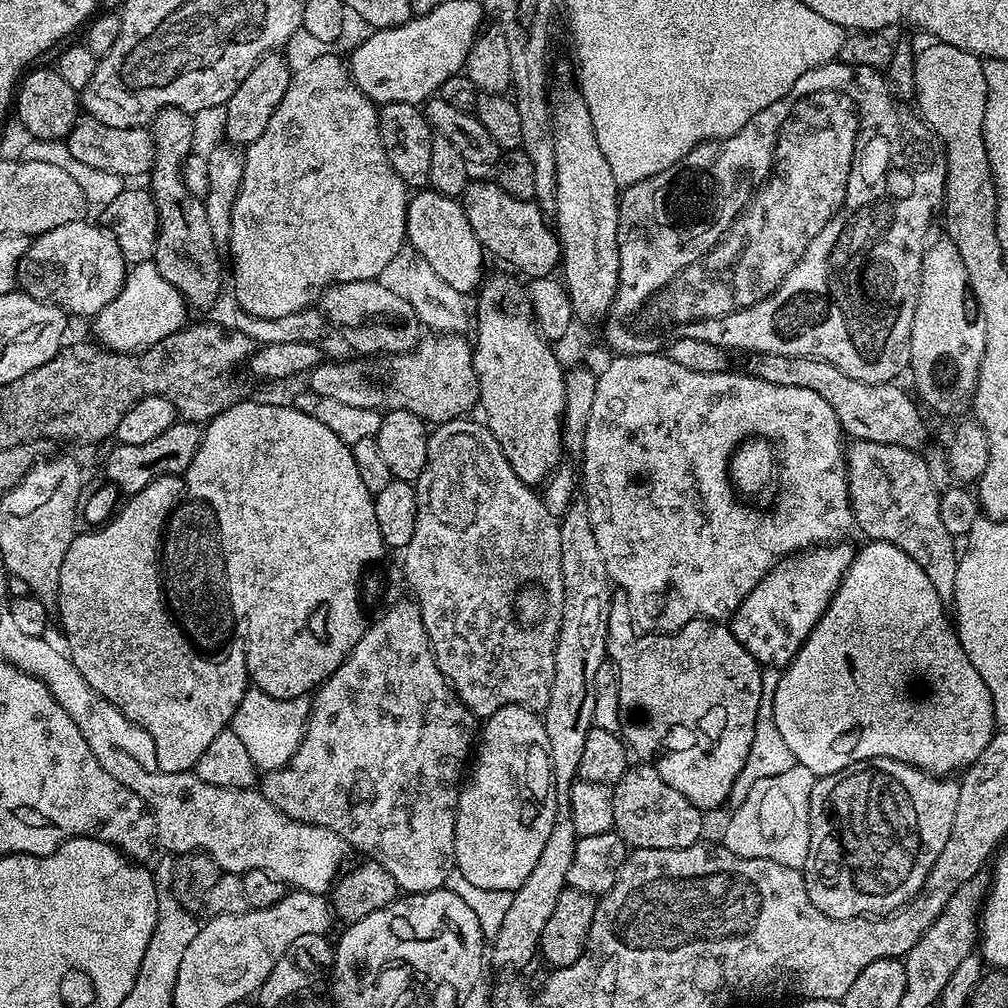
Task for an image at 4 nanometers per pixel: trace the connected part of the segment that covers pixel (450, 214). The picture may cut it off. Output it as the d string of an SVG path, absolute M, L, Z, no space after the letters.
M431 190L417 191L408 202L406 240L430 264L442 282L465 294L475 293L481 287L485 279L486 253L474 230L470 230L464 205L459 199Z

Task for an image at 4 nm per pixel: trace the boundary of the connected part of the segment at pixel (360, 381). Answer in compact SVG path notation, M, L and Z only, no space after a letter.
M428 334L411 350L393 355L388 364L388 377L381 388L368 380L368 372L360 364L328 364L321 362L310 373L312 388L319 398L334 398L346 406L362 406L377 410L405 408L429 425L459 420L477 407L480 387L472 365L471 351L464 349L463 335Z

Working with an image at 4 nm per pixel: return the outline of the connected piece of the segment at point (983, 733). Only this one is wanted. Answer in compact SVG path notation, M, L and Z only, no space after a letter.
M874 540L865 543L865 548L855 553L852 556L852 565L848 567L848 573L845 574L842 582L838 586L838 590L834 594L834 598L828 604L828 609L822 614L822 618L814 626L814 630L806 638L806 642L800 648L800 653L795 656L794 659L788 663L788 667L783 669L779 673L780 681L776 687L776 694L774 700L774 722L778 722L778 731L782 733L782 738L786 742L786 746L790 746L790 751L794 753L794 758L798 764L806 766L806 770L813 772L817 778L821 776L829 776L835 772L840 772L843 768L848 767L850 763L850 757L848 757L848 748L860 748L859 755L864 758L871 758L873 756L885 756L891 760L897 760L903 764L909 764L915 768L921 768L924 772L927 772L929 776L938 776L941 778L951 777L952 772L957 772L957 774L963 773L978 757L984 754L986 746L992 741L994 733L997 731L998 725L996 719L994 718L994 706L992 705L992 699L990 698L990 690L986 690L986 682L982 682L982 677L978 675L978 670L974 670L974 666L970 662L970 658L966 658L966 650L962 650L960 645L960 639L956 636L956 629L954 627L953 621L948 620L944 617L944 612L946 612L946 606L938 598L938 590L934 590L934 586L930 582L930 578L926 578L926 574L922 570L922 566L918 566L918 562L914 562L914 558L910 558L902 550L898 550L898 546L893 544L887 544L881 540Z

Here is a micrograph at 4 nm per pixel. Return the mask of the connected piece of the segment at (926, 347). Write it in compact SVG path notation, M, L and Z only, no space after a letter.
M947 238L934 240L925 247L922 258L920 297L916 300L914 326L910 330L910 376L912 372L915 395L924 399L925 409L933 408L940 416L960 416L969 411L976 394L984 337L968 317L970 289L966 262L962 262L958 246Z

